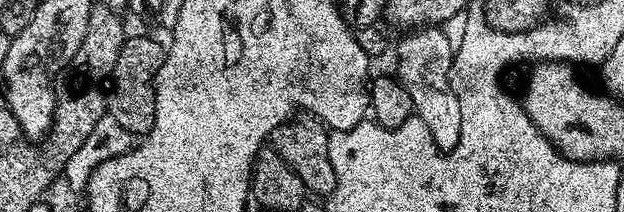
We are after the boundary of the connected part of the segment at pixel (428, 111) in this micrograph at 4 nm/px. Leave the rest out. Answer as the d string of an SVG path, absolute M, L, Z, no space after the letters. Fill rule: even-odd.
M426 26L424 28L416 28L410 29L408 33L406 33L405 39L402 40L401 43L396 43L395 52L397 48L397 74L396 77L399 79L399 83L403 88L406 89L407 96L410 97L410 104L412 113L419 120L423 120L423 124L427 124L427 132L431 132L431 140L435 140L435 144L439 150L443 151L451 151L455 148L455 144L459 144L459 132L461 131L461 117L459 116L459 100L455 96L455 92L453 91L453 85L449 82L449 74L453 71L453 55L455 51L451 48L451 44L448 43L447 36L445 35L444 29L435 27L435 26Z

